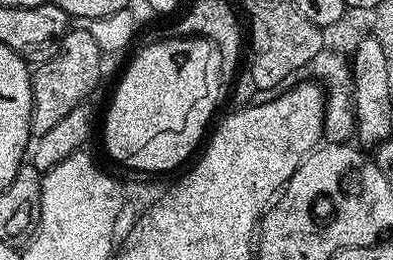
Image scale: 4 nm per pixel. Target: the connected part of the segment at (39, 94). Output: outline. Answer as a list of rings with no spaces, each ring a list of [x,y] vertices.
[[[68,30],[63,43],[59,46],[59,52],[47,63],[38,64],[31,76],[31,88],[33,89],[33,109],[31,110],[31,134],[39,136],[41,133],[49,133],[69,109],[84,102],[87,94],[99,83],[99,74],[103,71],[105,55],[99,50],[97,41],[92,37],[90,30]]]

